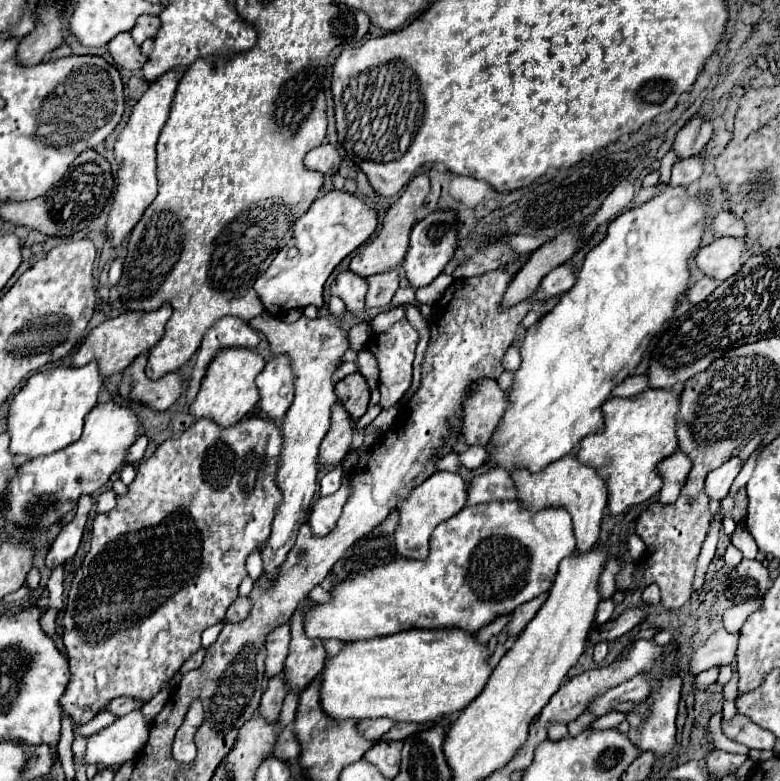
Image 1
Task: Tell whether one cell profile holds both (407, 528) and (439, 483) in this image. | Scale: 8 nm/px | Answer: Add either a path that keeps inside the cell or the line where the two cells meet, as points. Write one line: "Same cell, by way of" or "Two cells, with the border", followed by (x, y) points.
Same cell, by way of (410, 528)

